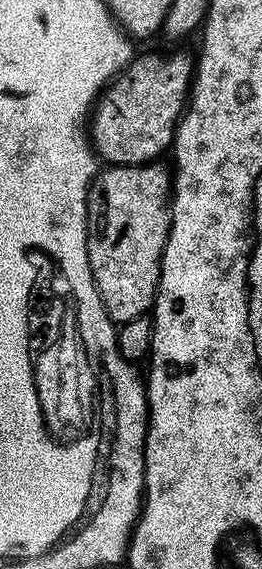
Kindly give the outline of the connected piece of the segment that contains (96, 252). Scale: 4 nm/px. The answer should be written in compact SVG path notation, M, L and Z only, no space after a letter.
M157 162L147 163L145 167L119 167L110 165L105 168L95 178L90 185L87 201L87 245L86 256L88 257L89 273L94 279L96 285L97 300L104 305L108 317L113 323L120 324L124 321L132 321L136 317L147 314L154 306L154 296L158 293L158 277L162 273L162 250L166 247L166 238L170 236L170 202L172 199L172 175L169 170L166 171Z

